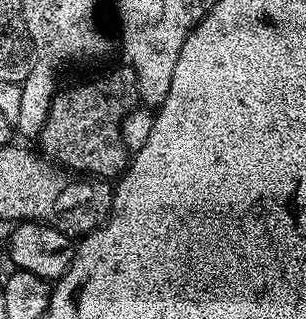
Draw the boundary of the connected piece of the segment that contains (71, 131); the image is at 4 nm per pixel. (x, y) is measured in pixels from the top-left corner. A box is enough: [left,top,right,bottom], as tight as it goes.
[36,65,140,181]

